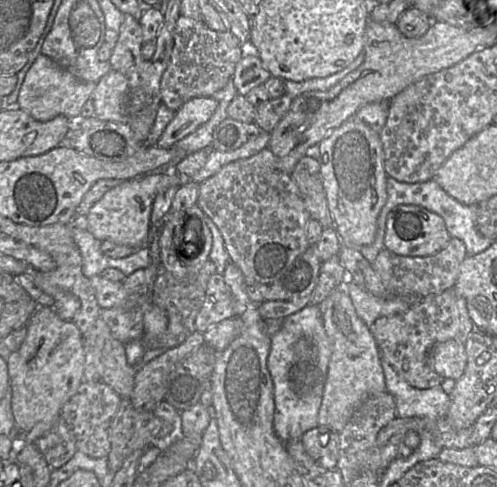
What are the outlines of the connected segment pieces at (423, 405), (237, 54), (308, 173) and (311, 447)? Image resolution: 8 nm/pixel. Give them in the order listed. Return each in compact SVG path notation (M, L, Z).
M381 358L386 391L395 399L398 418L420 417L437 422L447 415L450 396L439 386L418 389L407 383L385 360Z
M184 15L177 19L173 37L172 55L160 81L161 101L173 111L192 98L212 97L224 88L248 50L231 32L214 31L202 19Z
M302 157L290 174L297 185L305 209L323 228L333 228L333 217L329 211L323 187L320 163L309 157Z
M316 426L300 438L307 454L326 469L335 469L339 459L339 433Z

